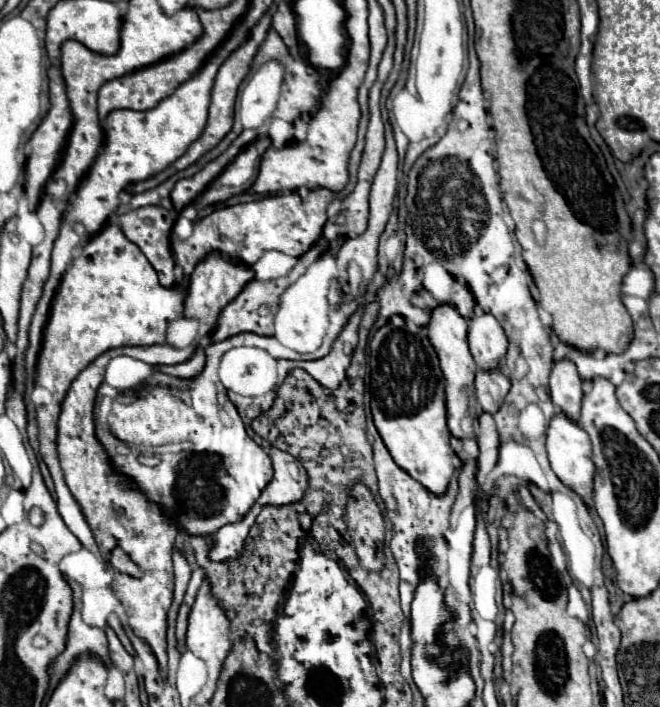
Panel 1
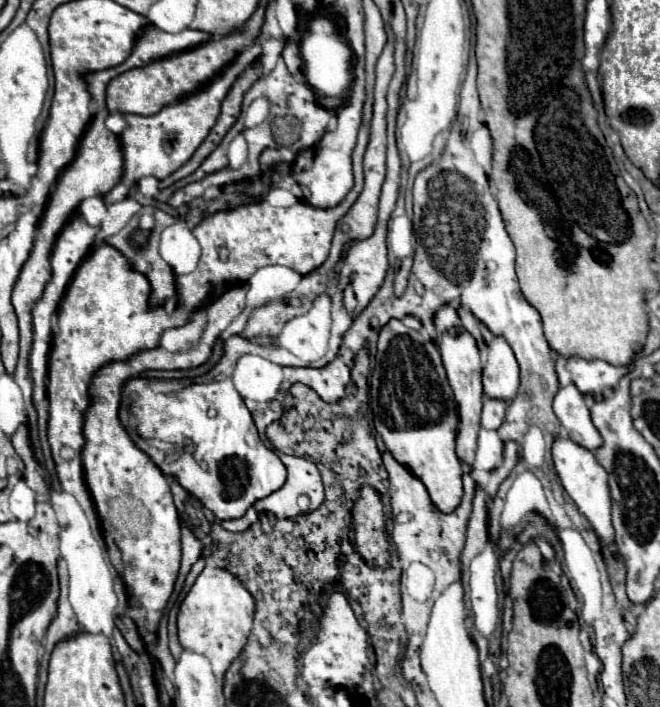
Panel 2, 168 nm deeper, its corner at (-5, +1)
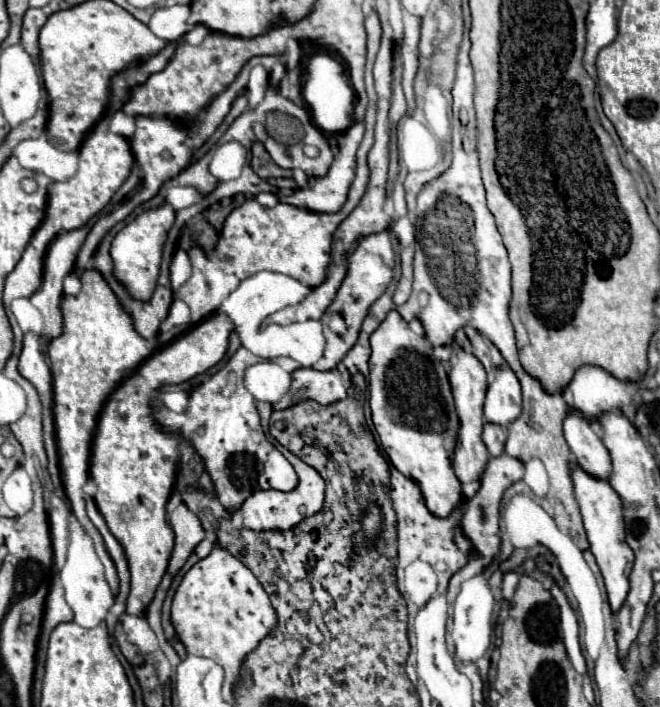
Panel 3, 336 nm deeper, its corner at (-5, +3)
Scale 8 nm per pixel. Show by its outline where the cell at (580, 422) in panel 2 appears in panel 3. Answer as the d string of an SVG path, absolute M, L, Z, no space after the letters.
M569 412L563 422L565 440L575 454L575 460L583 470L587 470L595 478L609 478L611 474L611 456L601 442L601 438L593 432L589 418Z

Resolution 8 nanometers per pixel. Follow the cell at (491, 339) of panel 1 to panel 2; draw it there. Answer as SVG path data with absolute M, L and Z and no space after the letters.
M495 338L487 346L487 366L483 368L483 394L493 400L509 402L519 388L519 364L503 338Z

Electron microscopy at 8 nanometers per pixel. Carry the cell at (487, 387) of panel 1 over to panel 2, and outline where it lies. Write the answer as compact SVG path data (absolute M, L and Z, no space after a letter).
M485 398L485 402L483 402L483 416L481 416L481 428L497 430L503 424L505 408L507 408L505 402L495 402L491 398Z

